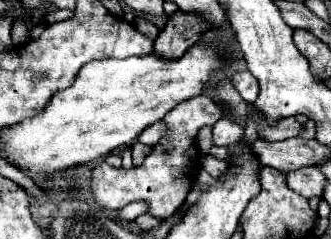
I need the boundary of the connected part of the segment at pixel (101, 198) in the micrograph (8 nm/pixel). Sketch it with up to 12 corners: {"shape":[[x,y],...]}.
{"shape":[[201,94],[163,118],[165,136],[141,166],[101,162],[97,206],[147,200],[173,216],[201,172],[197,132],[225,116]]}

